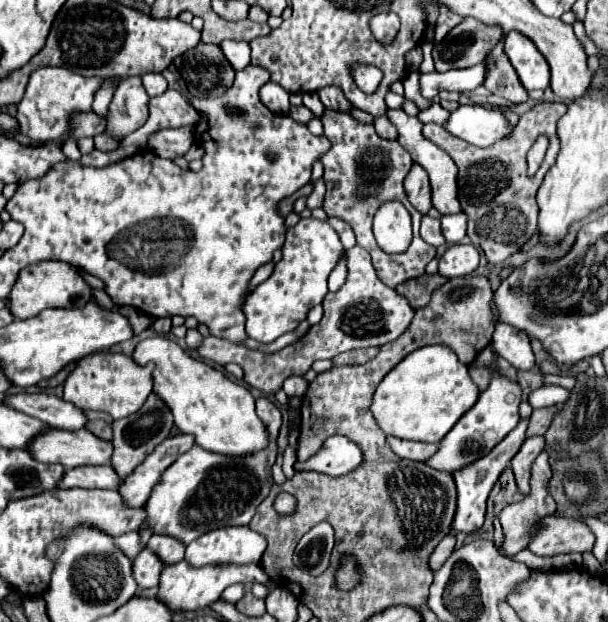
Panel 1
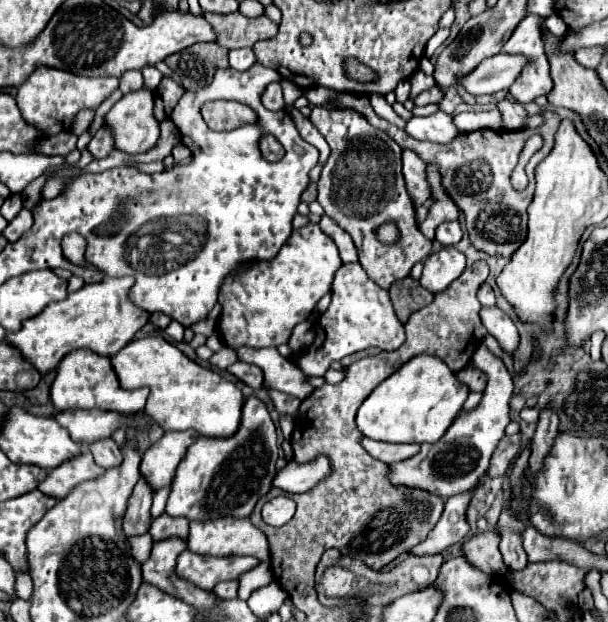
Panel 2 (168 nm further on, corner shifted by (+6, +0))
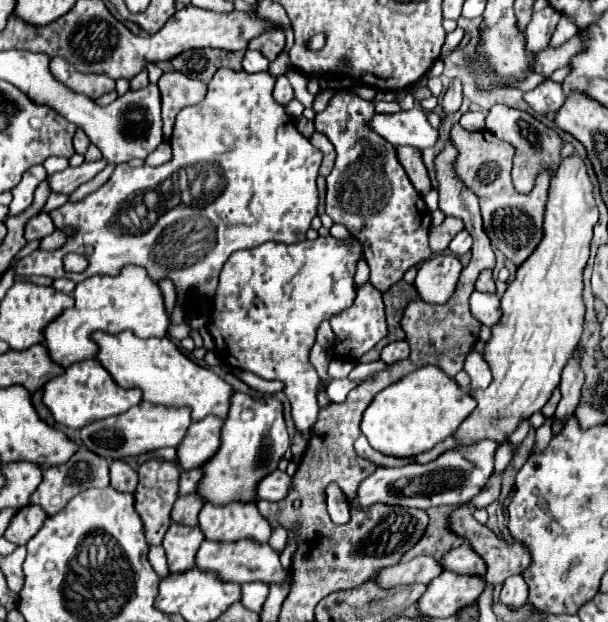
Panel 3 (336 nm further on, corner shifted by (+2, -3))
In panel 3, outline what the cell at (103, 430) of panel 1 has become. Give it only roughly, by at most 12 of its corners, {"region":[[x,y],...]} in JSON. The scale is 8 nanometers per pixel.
{"region":[[125,461],[111,463],[111,487],[135,493],[137,473]]}

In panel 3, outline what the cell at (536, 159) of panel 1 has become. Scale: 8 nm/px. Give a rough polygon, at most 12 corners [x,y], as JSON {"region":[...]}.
{"region":[[493,105],[487,129],[515,147],[513,183],[555,175],[563,139],[525,111]]}

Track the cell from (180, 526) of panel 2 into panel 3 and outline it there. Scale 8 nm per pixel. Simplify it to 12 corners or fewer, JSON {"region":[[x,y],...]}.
{"region":[[183,495],[173,505],[171,521],[197,525],[205,501]]}

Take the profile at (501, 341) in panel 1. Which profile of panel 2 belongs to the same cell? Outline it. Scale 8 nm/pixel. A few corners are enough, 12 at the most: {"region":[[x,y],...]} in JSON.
{"region":[[483,308],[481,322],[501,350],[515,354],[519,332],[499,308]]}

